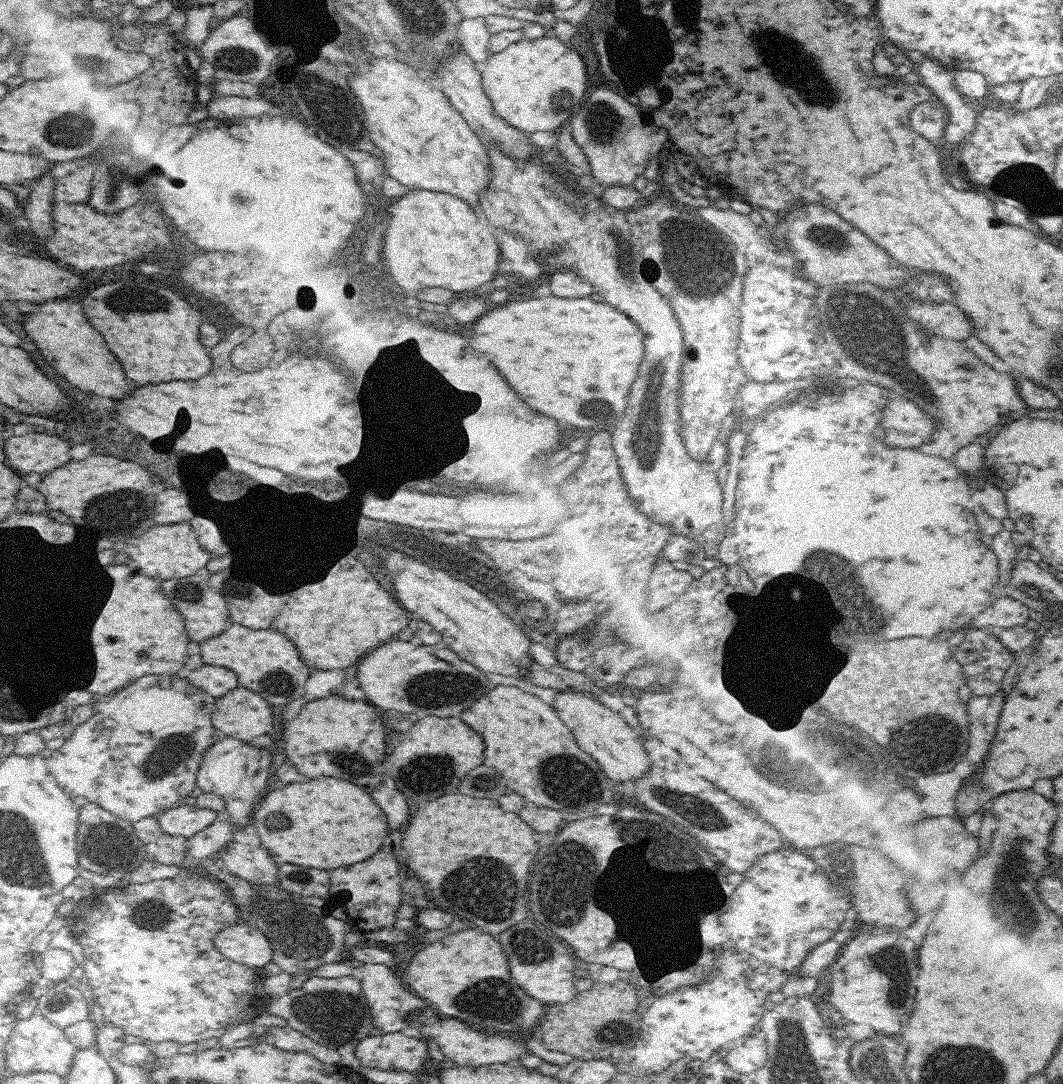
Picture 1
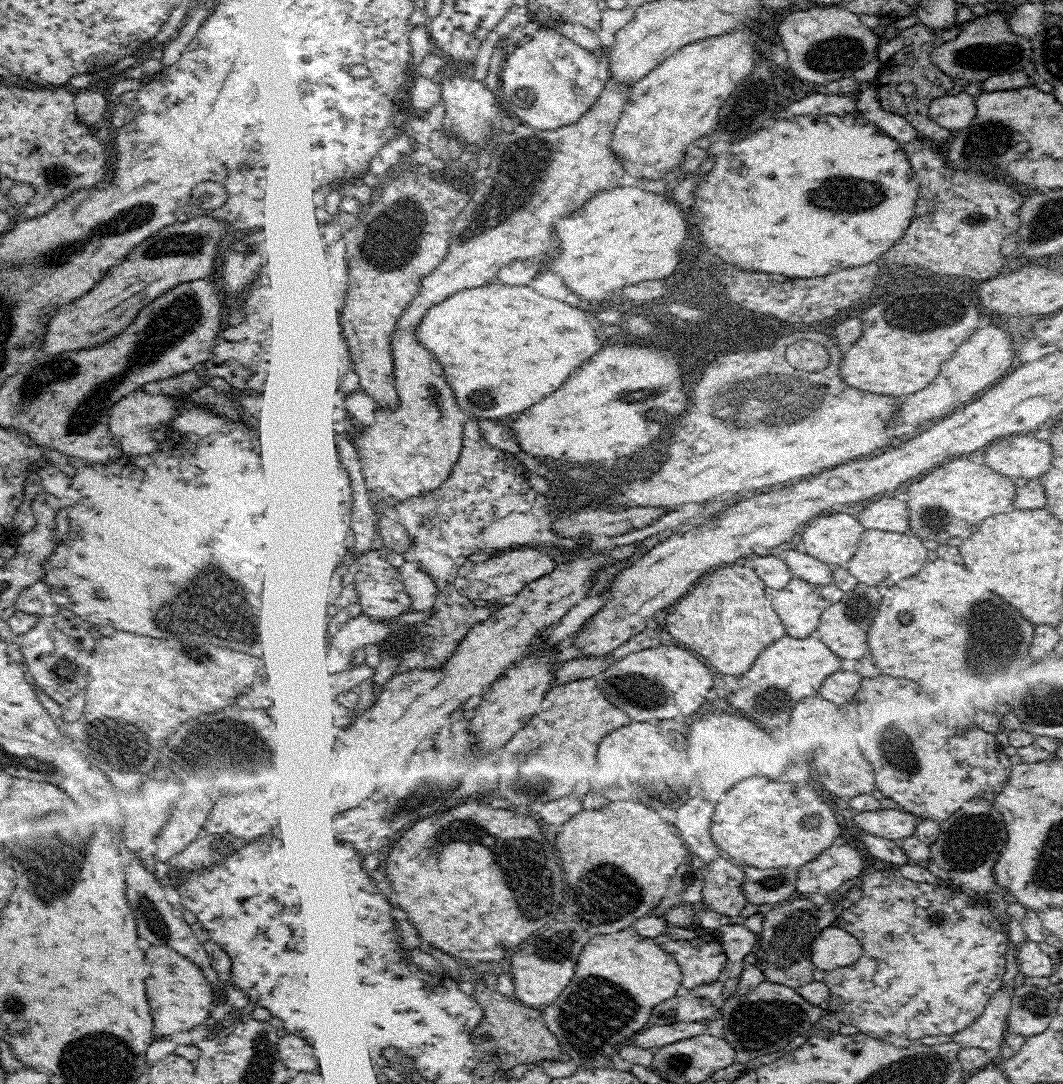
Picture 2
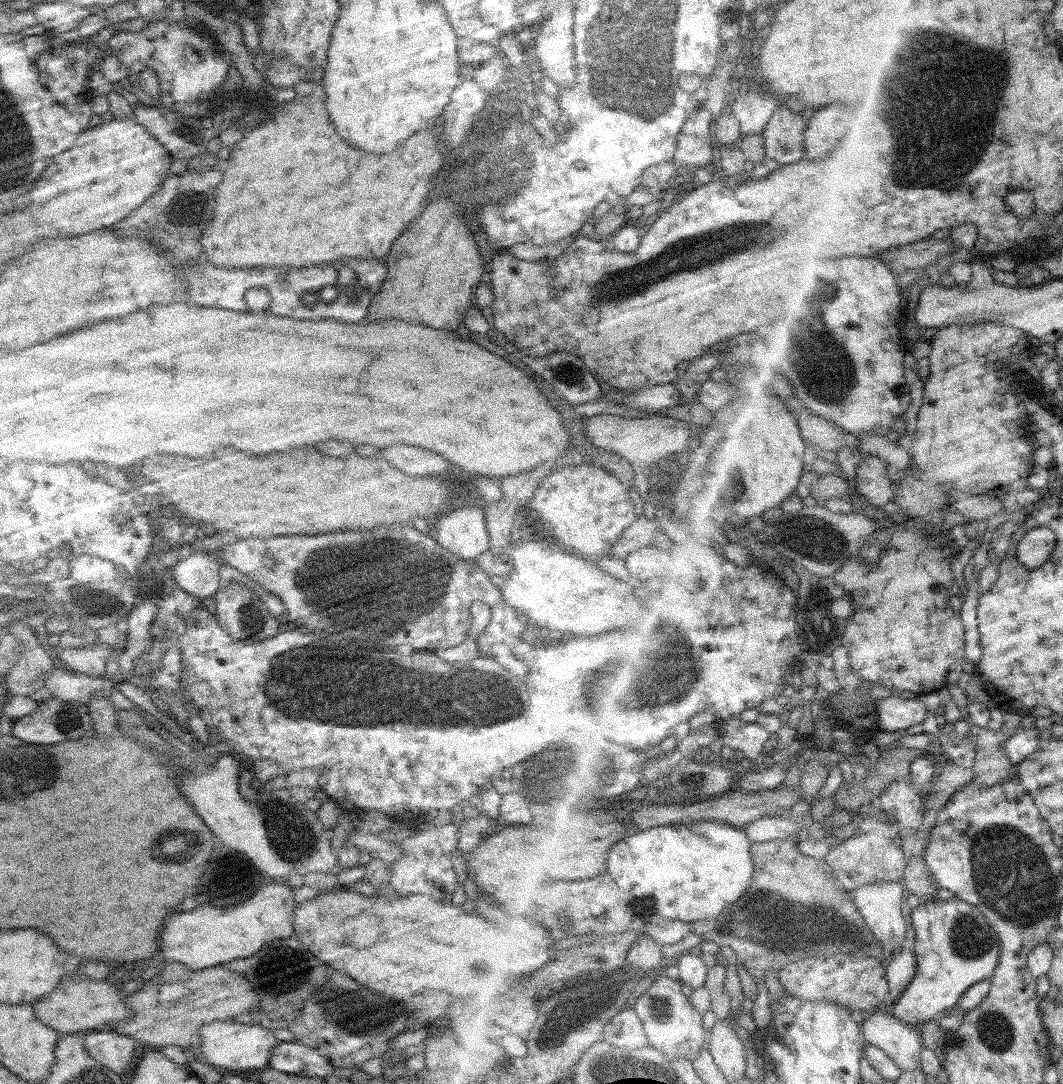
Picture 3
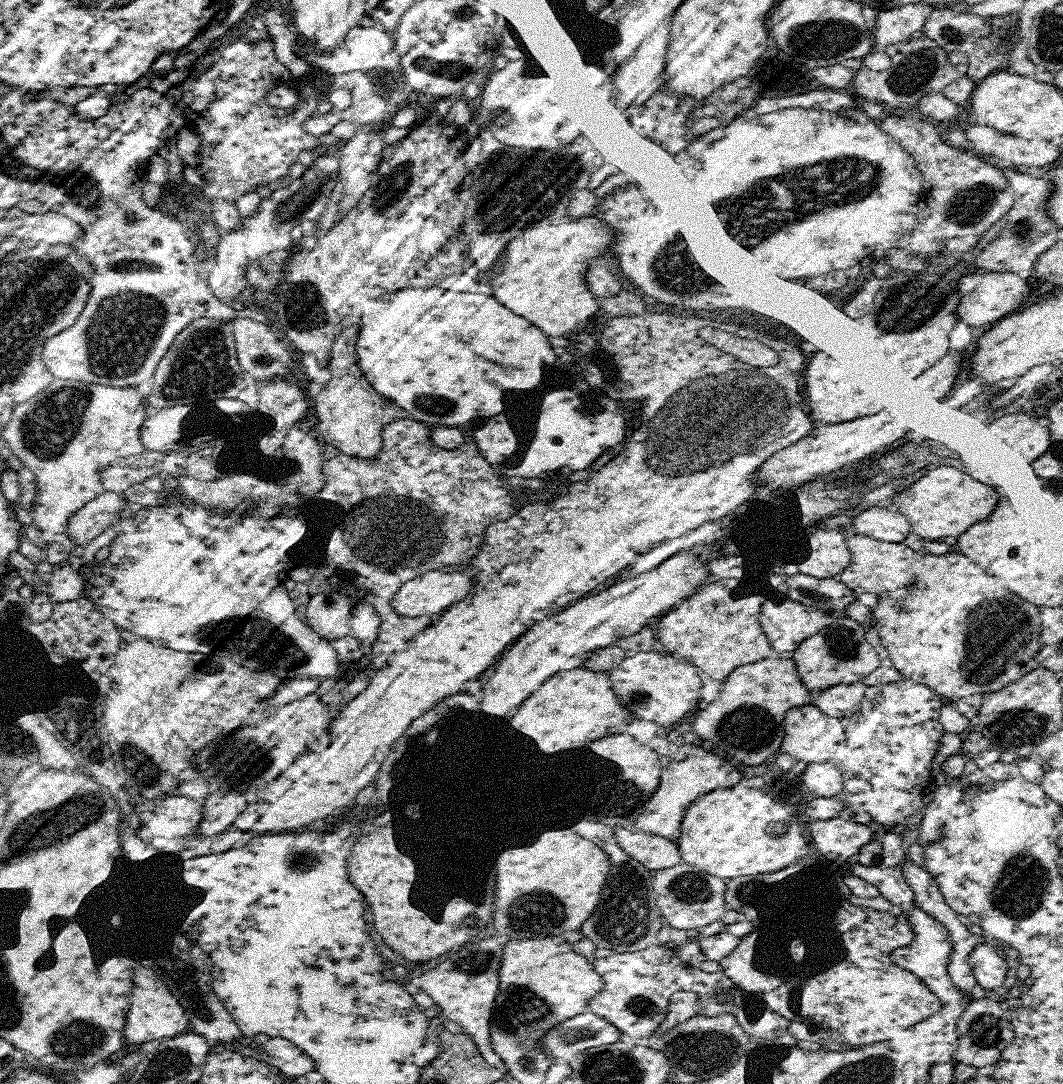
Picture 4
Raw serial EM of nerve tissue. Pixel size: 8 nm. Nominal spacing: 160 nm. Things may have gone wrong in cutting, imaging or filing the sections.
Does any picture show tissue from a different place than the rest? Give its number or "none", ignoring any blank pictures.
3

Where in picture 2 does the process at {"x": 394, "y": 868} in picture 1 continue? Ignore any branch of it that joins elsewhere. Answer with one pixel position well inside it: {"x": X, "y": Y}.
{"x": 723, "y": 893}

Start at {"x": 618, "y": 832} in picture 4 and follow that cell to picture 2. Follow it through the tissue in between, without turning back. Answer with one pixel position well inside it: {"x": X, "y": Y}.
{"x": 693, "y": 823}

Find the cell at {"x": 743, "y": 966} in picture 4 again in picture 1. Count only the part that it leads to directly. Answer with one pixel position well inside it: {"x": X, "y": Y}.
{"x": 241, "y": 943}

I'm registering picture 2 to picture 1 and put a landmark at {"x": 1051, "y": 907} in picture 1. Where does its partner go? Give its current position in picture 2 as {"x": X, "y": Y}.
{"x": 20, "y": 900}

